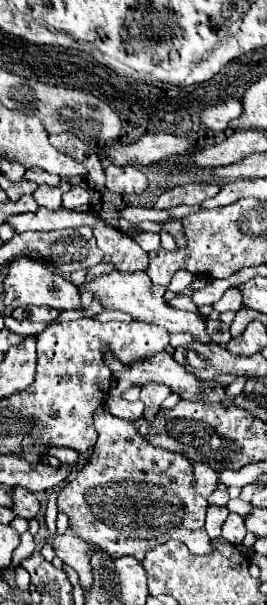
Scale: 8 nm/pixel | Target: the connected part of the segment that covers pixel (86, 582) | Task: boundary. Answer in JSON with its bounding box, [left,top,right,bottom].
[46,529,92,589]

